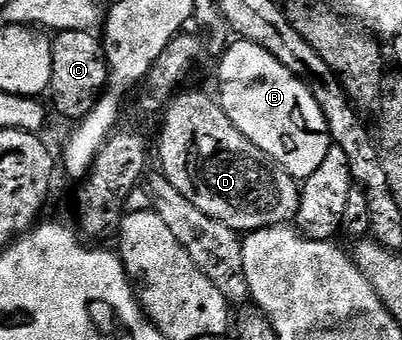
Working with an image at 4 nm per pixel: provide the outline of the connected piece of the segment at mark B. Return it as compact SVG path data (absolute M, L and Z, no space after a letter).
M241 39L235 40L235 45L222 57L222 66L218 69L218 81L222 84L222 97L220 104L222 109L232 119L232 123L260 151L266 154L281 165L291 177L305 179L311 177L332 148L330 128L326 122L324 111L320 111L320 103L312 95L310 86L305 85L288 67L284 67L264 47L260 47L251 41Z

